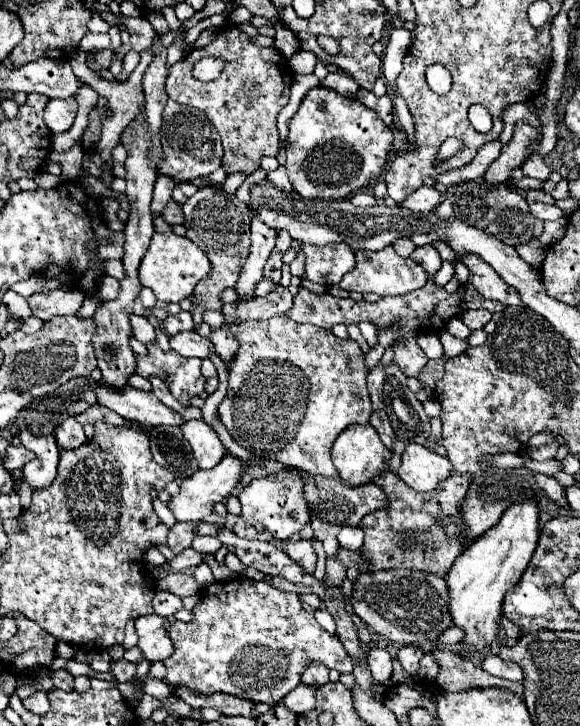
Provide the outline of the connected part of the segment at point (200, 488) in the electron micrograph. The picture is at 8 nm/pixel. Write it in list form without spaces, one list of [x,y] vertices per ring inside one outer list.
[[[228,455],[216,467],[206,469],[206,471],[200,469],[188,479],[184,479],[180,483],[180,493],[172,495],[168,501],[168,507],[174,513],[176,521],[202,521],[204,517],[208,517],[214,511],[214,503],[224,501],[230,495],[230,491],[238,485],[240,475],[242,475],[242,463],[236,457]]]

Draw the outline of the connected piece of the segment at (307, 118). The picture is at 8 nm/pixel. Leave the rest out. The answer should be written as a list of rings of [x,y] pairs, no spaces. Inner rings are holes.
[[[318,85],[306,93],[300,109],[290,119],[288,179],[304,199],[350,199],[354,191],[362,191],[382,175],[390,149],[392,131],[372,109]],[[322,103],[326,103],[326,111],[320,109]]]

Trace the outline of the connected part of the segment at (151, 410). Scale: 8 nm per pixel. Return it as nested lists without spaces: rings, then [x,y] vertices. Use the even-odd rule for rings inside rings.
[[[104,385],[96,387],[98,403],[116,411],[120,417],[128,421],[136,421],[144,427],[158,427],[158,425],[182,425],[184,419],[174,409],[166,407],[162,401],[156,399],[154,393],[138,391],[134,387],[122,389],[120,393],[104,389]]]

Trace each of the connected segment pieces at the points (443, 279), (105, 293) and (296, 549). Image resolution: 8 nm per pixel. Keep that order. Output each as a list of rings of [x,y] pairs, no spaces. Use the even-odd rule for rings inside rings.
[[[442,261],[440,271],[434,275],[434,283],[436,283],[438,287],[444,287],[444,285],[452,279],[452,275],[454,275],[454,263],[446,263],[446,261]]]
[[[106,277],[106,279],[102,279],[102,285],[98,287],[98,297],[102,299],[102,301],[110,301],[110,299],[116,299],[118,297],[118,293],[120,293],[120,283],[118,283],[118,279],[112,279],[112,277]]]
[[[294,539],[294,541],[286,541],[282,545],[282,551],[296,563],[302,567],[302,571],[306,575],[312,575],[316,569],[316,551],[312,547],[312,541],[304,541],[304,539]]]

